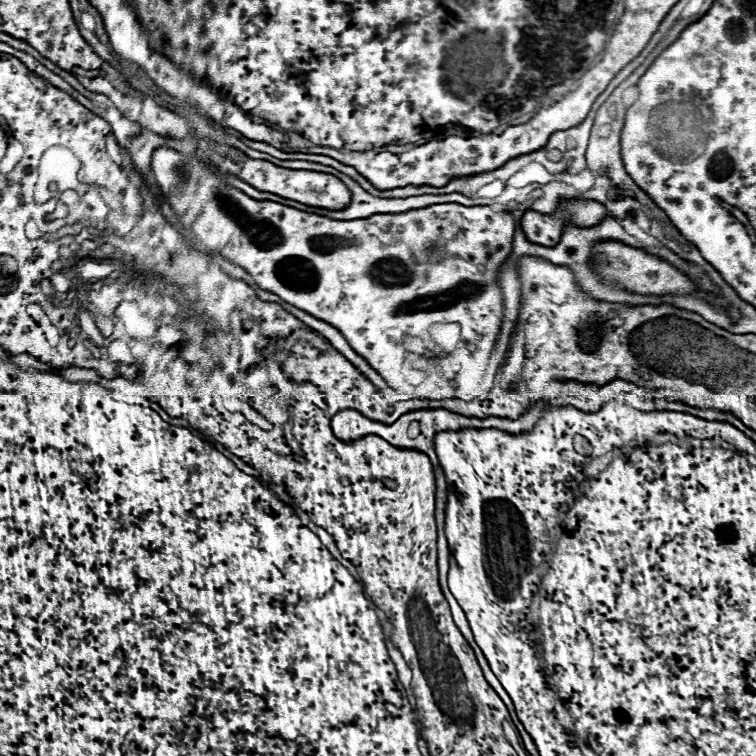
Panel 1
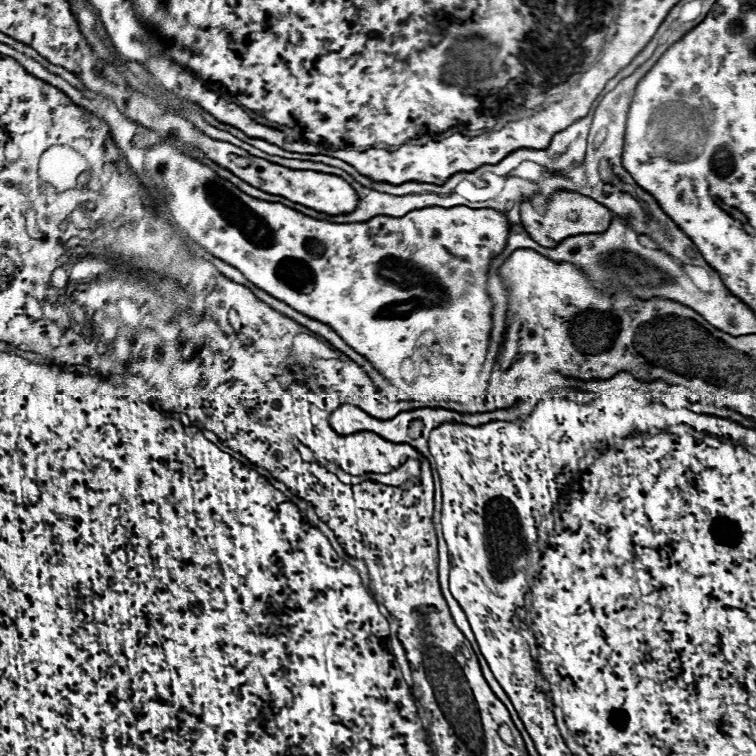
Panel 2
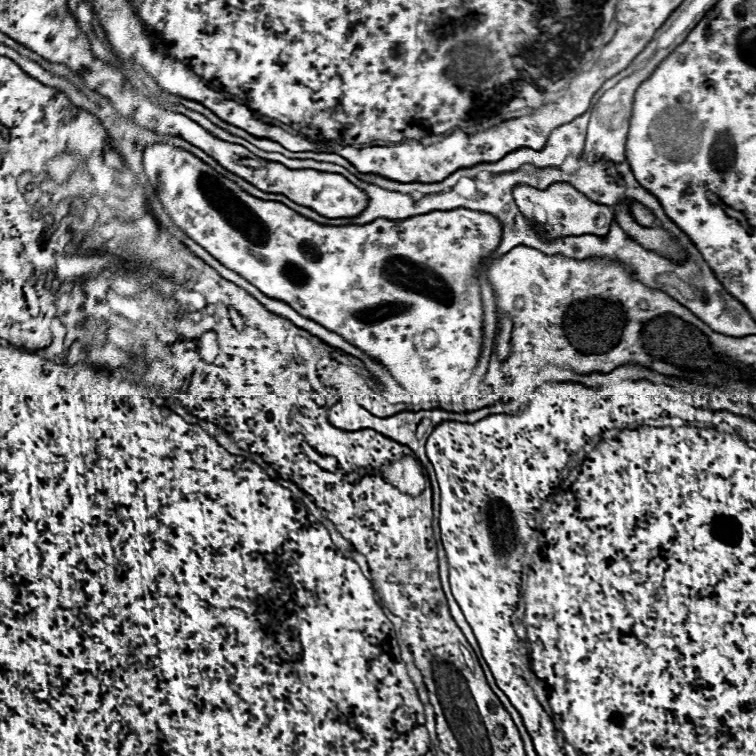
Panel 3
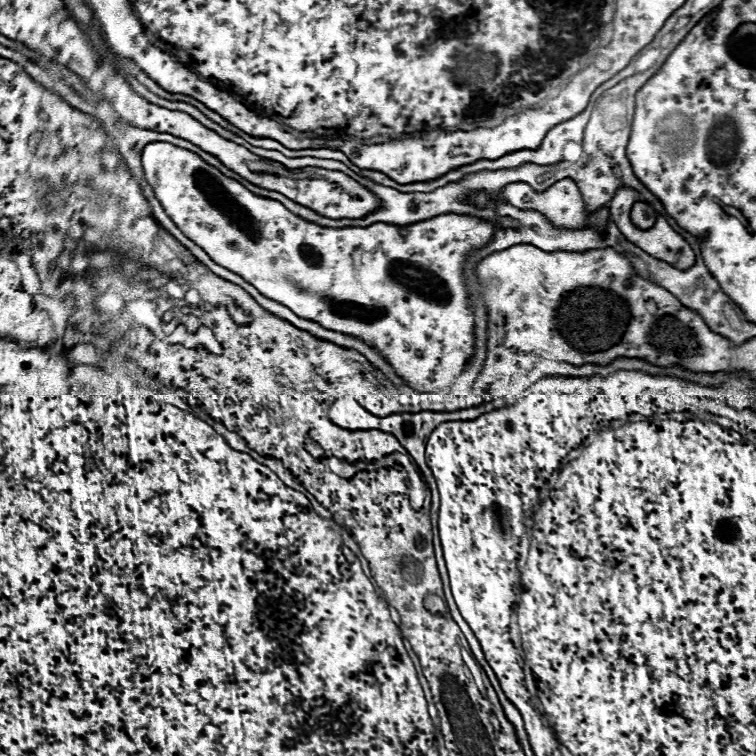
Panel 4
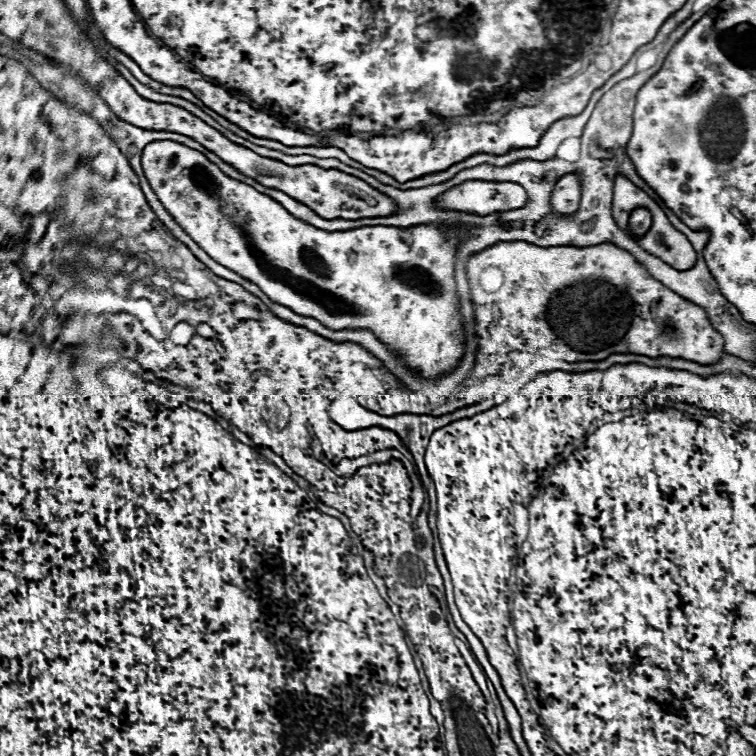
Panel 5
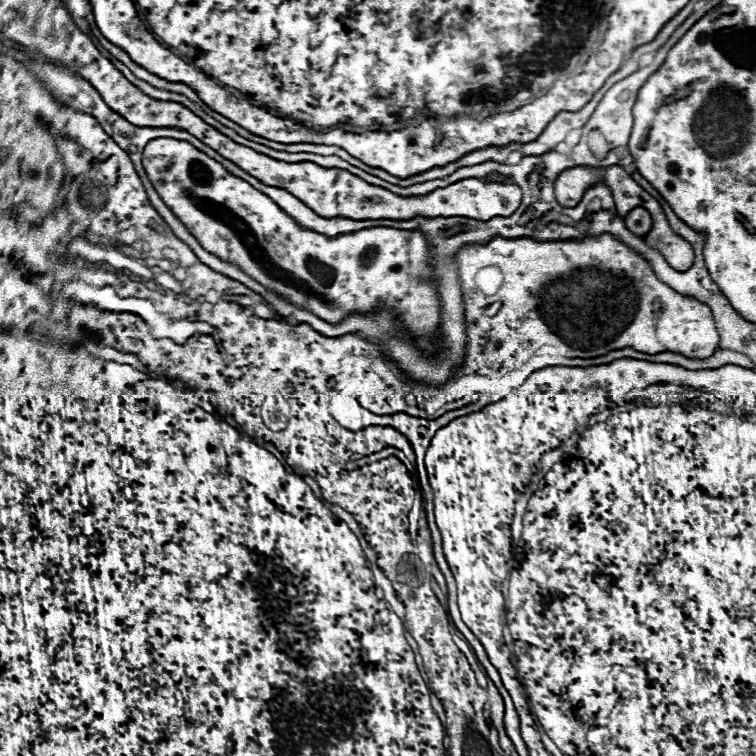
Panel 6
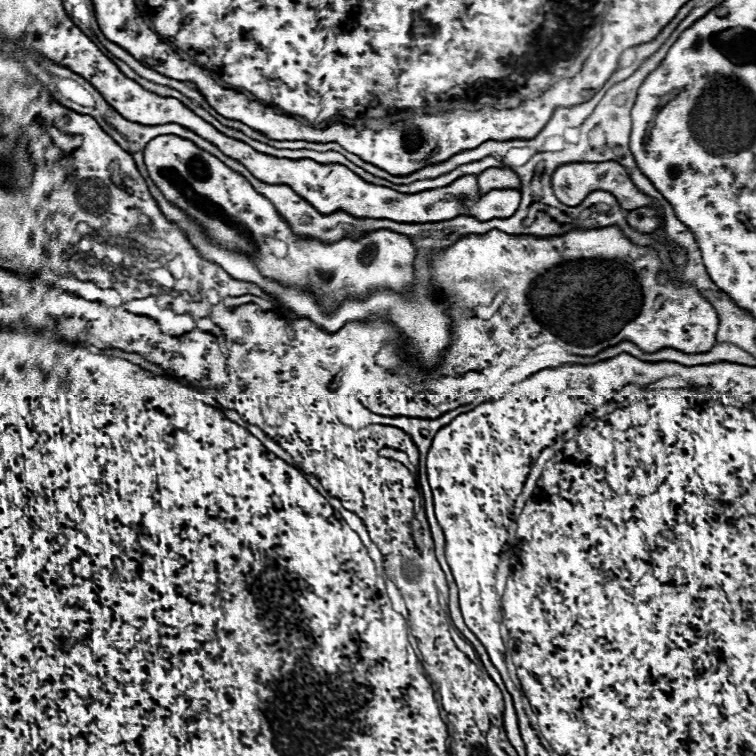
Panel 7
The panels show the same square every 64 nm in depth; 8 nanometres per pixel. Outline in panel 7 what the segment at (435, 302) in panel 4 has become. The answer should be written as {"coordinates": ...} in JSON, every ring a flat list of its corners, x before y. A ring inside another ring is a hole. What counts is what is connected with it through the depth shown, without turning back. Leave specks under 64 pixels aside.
{"coordinates":[[168,134,152,138,144,148,144,162,150,178,164,196,204,224,218,244,238,248,248,254,258,270,268,278,290,286,312,286,324,310,334,308,346,296,362,298,370,290,384,286,404,290,406,284,414,280,412,262,416,248,406,236,390,230,376,230,358,240,344,238,330,246,316,240,296,240,274,206,260,196,244,176,186,138],[270,240,286,242,288,254,284,258,274,258,268,244]]}

